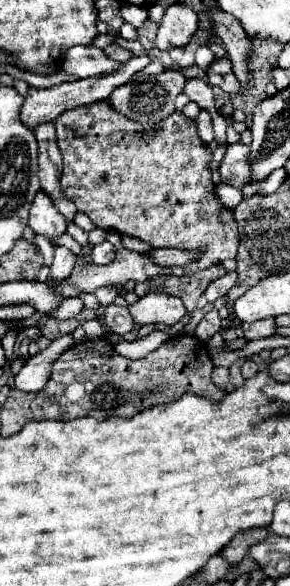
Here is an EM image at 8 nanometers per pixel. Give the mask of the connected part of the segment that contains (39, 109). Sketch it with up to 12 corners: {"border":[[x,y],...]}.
{"border":[[149,56],[129,58],[111,74],[29,88],[21,120],[29,128],[61,112],[107,100],[143,70]]}

